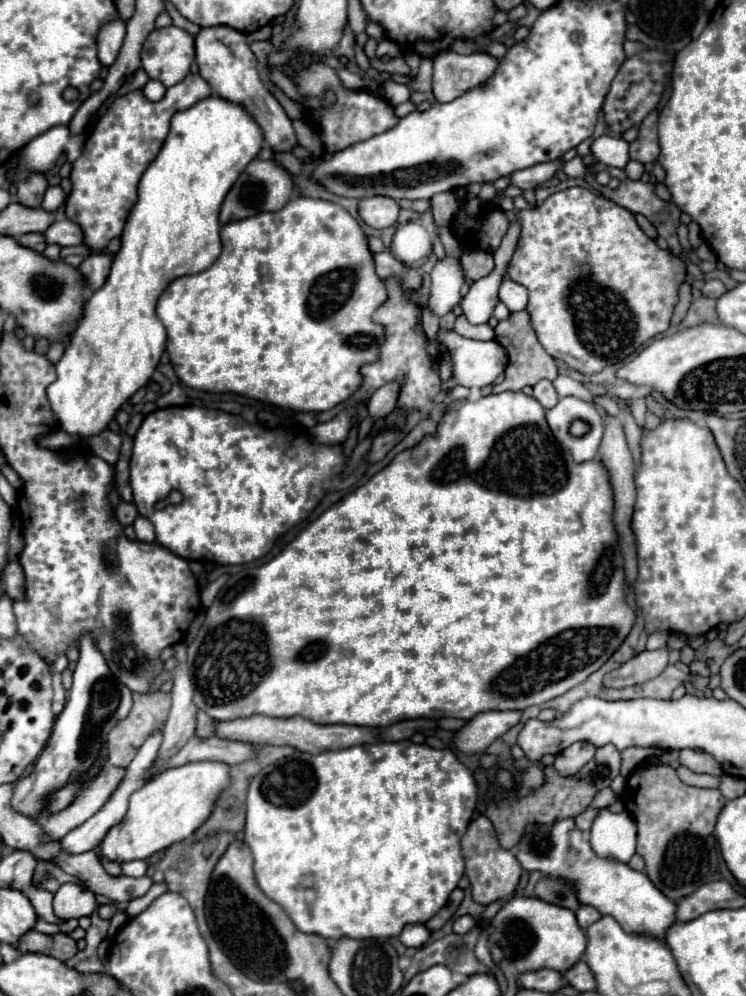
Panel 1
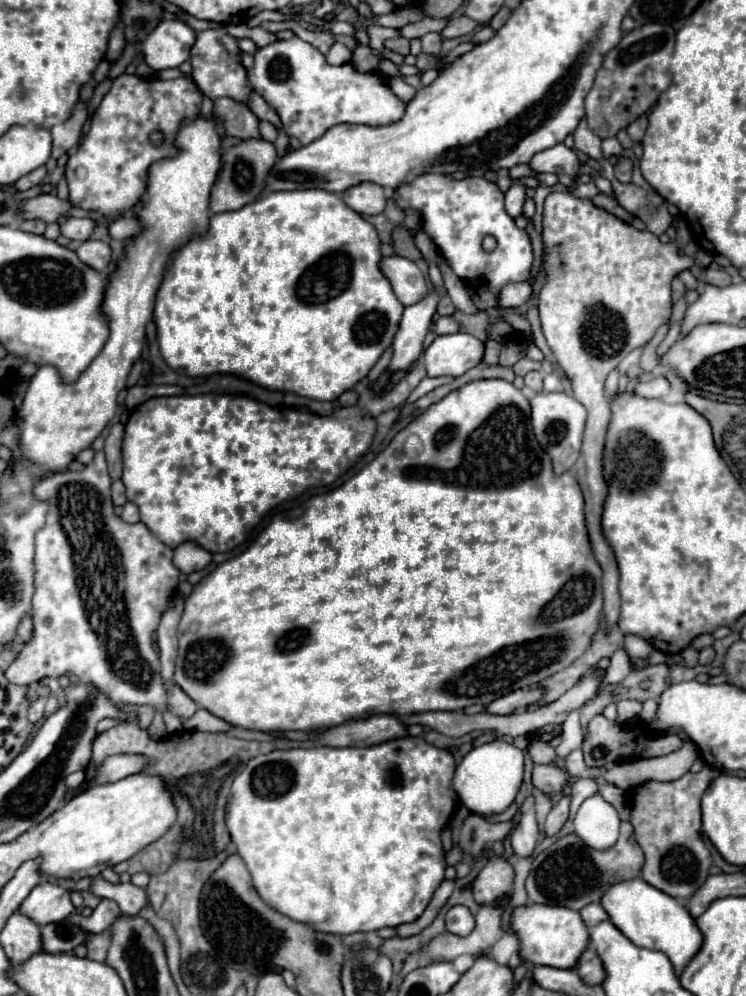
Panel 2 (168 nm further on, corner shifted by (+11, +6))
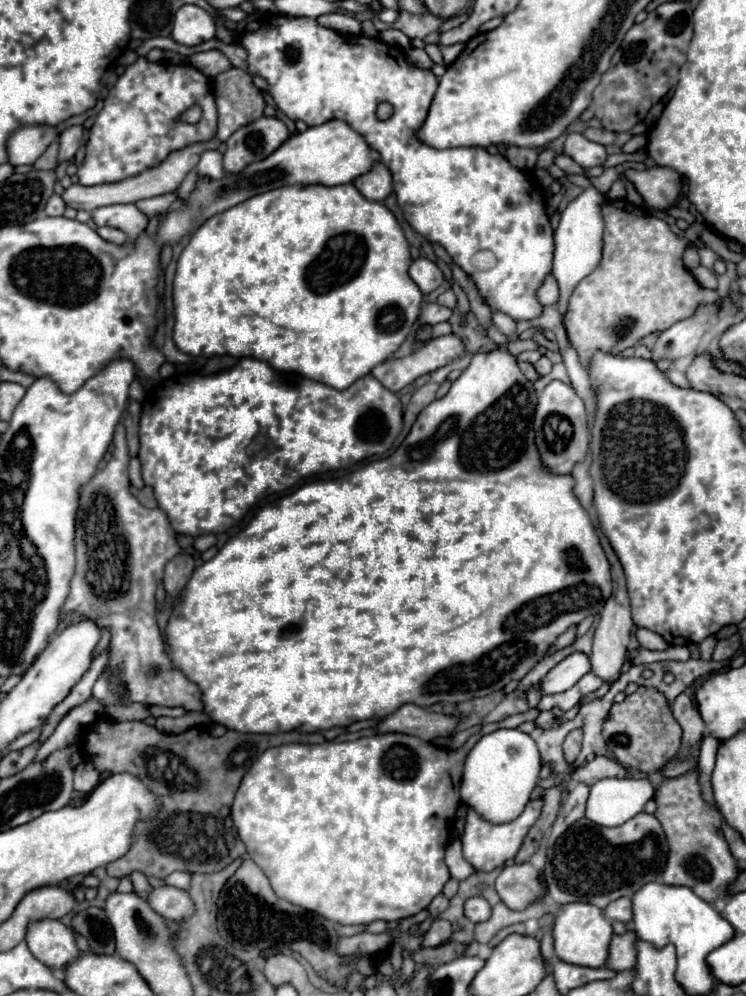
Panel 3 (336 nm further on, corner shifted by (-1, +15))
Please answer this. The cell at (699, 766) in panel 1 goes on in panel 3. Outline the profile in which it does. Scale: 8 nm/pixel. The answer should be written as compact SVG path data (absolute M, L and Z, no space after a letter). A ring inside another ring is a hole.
M640 686L634 694L626 696L624 702L610 708L610 714L604 722L604 740L620 764L652 774L664 768L678 754L682 744L682 728L672 716L672 708L666 696L656 692L656 688Z

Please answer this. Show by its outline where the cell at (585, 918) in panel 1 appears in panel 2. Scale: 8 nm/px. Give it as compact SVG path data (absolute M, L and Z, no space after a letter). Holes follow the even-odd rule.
M600 903L586 905L586 907L580 911L580 915L582 915L582 921L586 923L586 927L594 927L594 925L598 925L600 921L608 919L608 913L602 909Z

